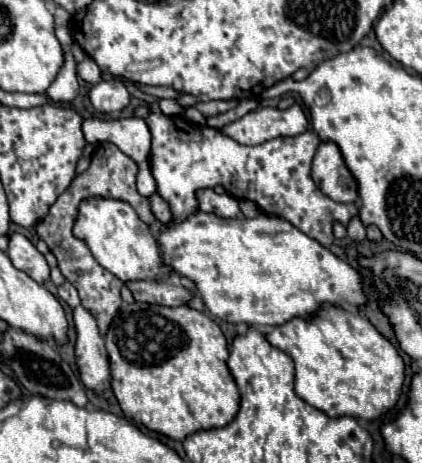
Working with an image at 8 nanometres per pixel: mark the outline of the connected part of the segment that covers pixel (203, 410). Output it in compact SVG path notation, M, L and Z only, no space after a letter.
M121 303L115 319L105 335L105 345L111 363L111 389L119 401L119 407L135 423L145 425L151 431L183 441L187 435L227 425L239 411L239 389L227 369L227 339L219 325L187 305L165 307L143 303Z

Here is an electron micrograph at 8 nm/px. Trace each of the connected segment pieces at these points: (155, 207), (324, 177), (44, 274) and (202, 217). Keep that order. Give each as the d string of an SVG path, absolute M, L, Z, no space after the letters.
M151 195L151 197L149 197L149 203L151 203L151 211L153 211L153 215L155 215L157 221L167 223L167 221L171 219L169 207L167 207L167 203L165 203L159 195Z
M321 143L313 157L313 181L317 187L339 203L353 203L357 201L357 183L345 161L337 143Z
M21 233L9 235L9 251L7 251L7 255L13 261L13 265L17 269L25 271L33 281L37 281L37 283L49 281L49 265L45 261L45 257Z
M197 211L197 215L191 215L183 223L171 229L163 229L159 245L163 261L173 267L175 273L193 279L197 283L201 299L205 301L213 317L219 317L227 323L277 327L291 321L293 317L311 319L325 303L333 307L339 307L341 303L363 307L367 303L367 293L363 291L363 275L355 267L335 257L329 249L319 245L309 235L301 233L289 221L273 215L259 213L255 219L221 219Z

